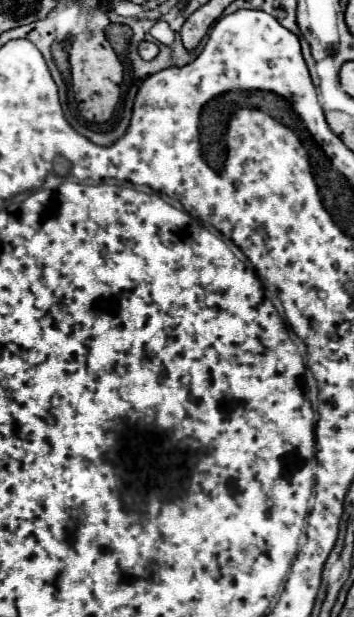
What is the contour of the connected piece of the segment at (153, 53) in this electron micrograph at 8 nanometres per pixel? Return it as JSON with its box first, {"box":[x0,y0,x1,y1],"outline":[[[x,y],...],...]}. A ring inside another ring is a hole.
{"box":[137,41,159,61],"outline":[[[141,41],[141,43],[137,45],[137,53],[139,53],[139,57],[141,57],[141,59],[149,61],[149,59],[155,59],[155,57],[157,57],[157,53],[159,53],[159,47],[157,47],[155,43]]]}

